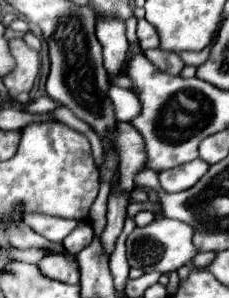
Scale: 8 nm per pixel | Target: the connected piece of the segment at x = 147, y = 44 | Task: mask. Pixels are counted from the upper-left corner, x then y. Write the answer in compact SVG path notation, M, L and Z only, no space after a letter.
M138 20L138 44L140 44L142 52L146 52L150 48L158 48L158 44L160 44L158 32L146 20Z

